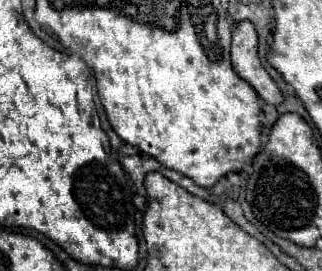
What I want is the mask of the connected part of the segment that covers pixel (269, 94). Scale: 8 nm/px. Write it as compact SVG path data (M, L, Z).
M238 22L232 34L232 66L234 72L244 78L262 100L270 104L280 104L282 94L270 74L264 70L258 58L258 38L252 22Z

